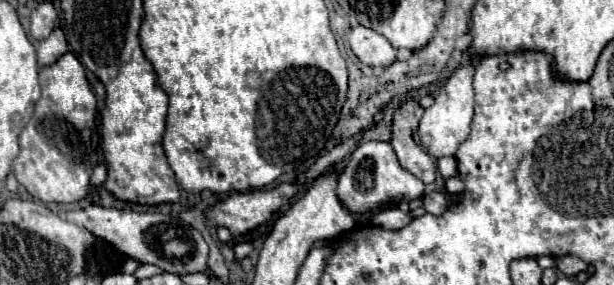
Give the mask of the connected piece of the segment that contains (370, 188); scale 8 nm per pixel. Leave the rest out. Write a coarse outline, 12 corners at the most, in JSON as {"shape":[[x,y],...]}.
{"shape":[[362,142],[338,178],[354,214],[416,200],[424,182],[388,142]]}

